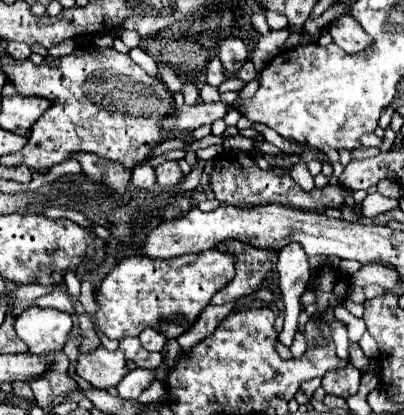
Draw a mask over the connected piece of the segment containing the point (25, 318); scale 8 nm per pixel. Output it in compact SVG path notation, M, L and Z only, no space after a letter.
M30 307L16 317L18 337L30 347L30 353L36 355L64 349L72 325L72 317L58 309Z

